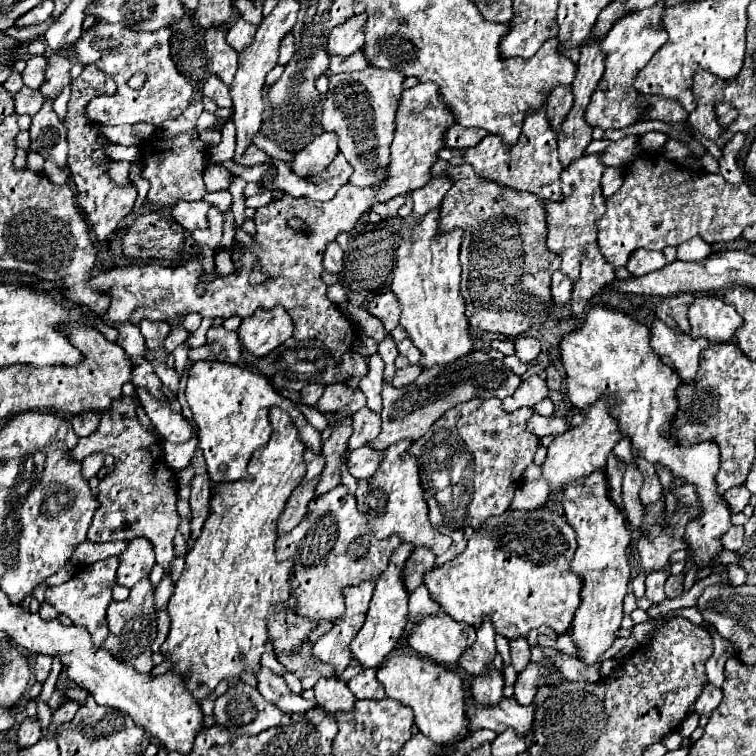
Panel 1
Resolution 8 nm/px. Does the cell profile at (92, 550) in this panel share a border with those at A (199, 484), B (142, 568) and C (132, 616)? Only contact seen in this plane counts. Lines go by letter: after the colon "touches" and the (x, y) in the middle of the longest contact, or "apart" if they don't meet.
A: apart
B: touches (123, 549)
C: apart

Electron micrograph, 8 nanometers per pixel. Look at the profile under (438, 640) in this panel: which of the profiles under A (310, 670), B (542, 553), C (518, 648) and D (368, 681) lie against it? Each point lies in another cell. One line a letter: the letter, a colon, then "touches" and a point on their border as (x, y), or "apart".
A: apart
B: touches (456, 619)
C: apart
D: apart

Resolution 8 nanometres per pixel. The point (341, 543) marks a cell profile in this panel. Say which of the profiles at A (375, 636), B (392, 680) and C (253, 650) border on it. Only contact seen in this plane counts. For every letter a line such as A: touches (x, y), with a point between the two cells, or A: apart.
A: touches (388, 560)
B: apart
C: touches (285, 560)

